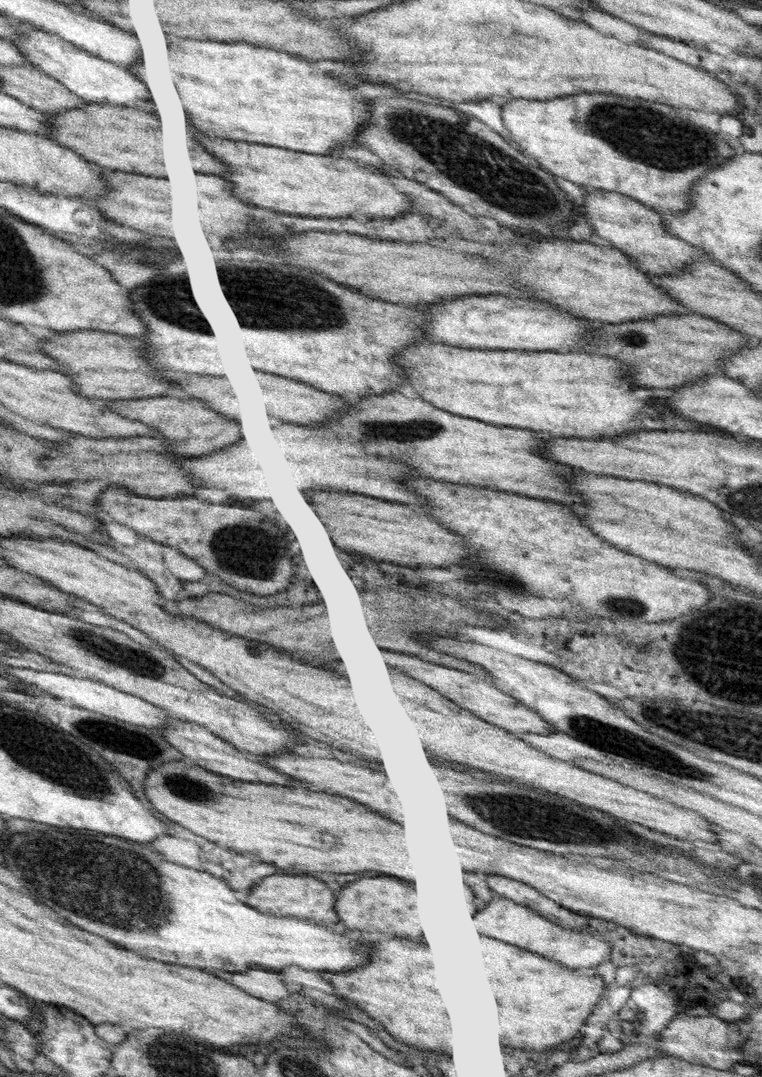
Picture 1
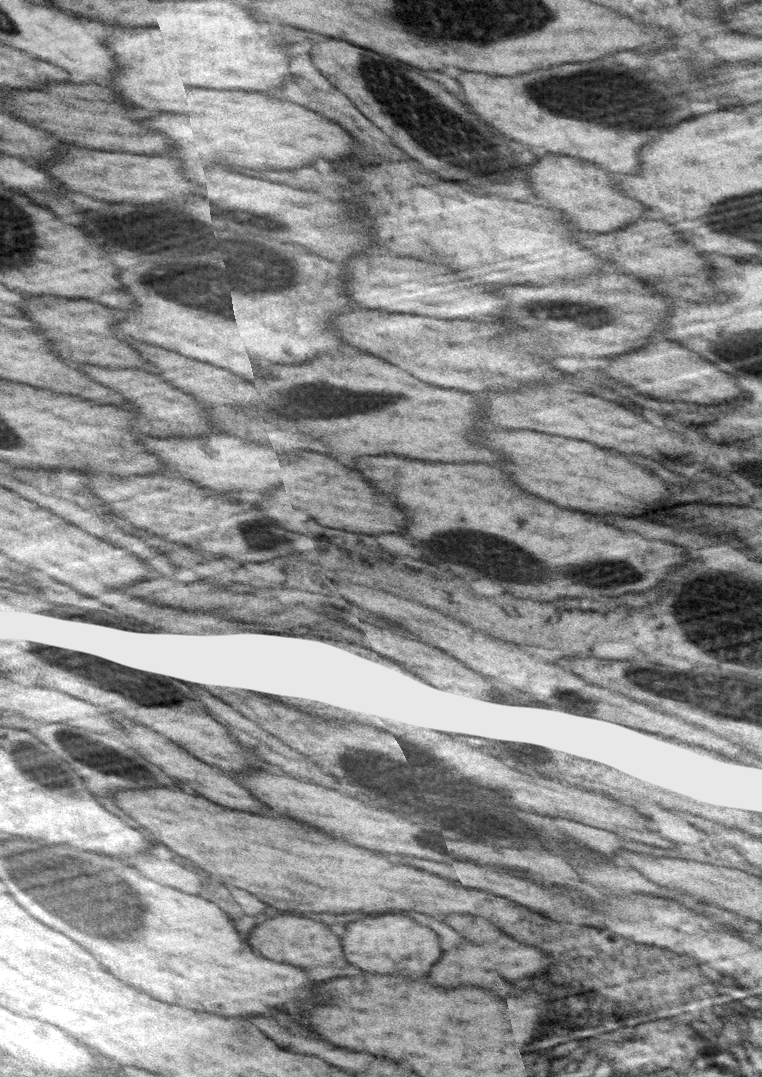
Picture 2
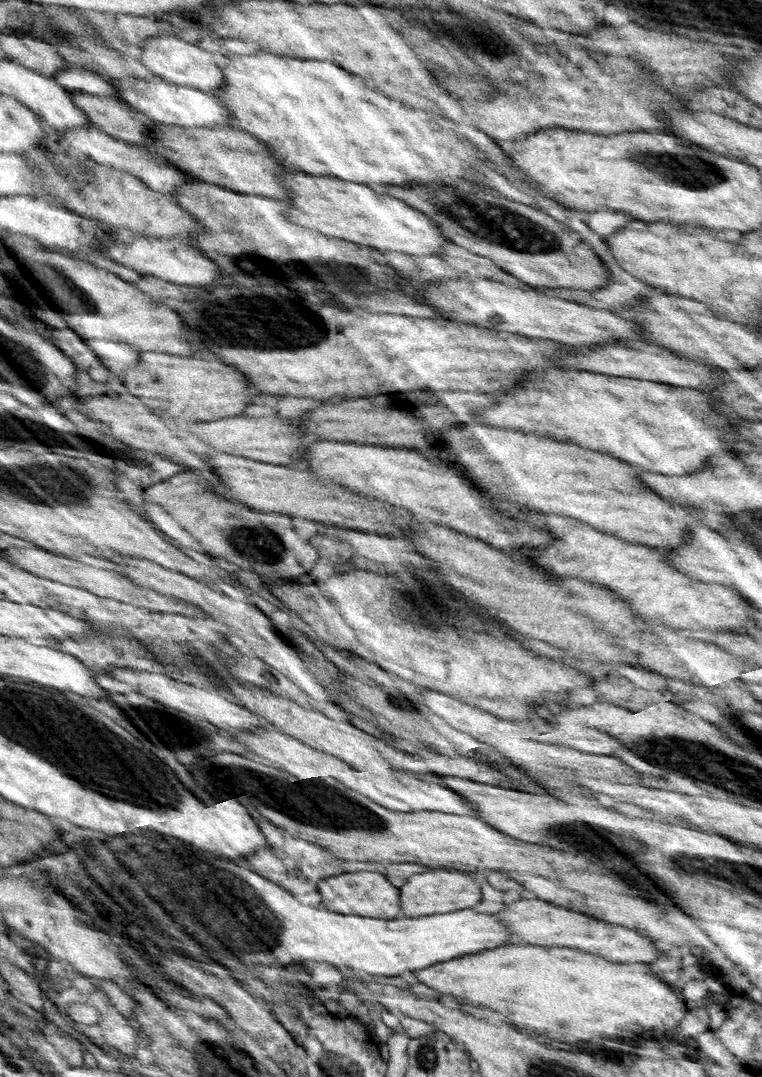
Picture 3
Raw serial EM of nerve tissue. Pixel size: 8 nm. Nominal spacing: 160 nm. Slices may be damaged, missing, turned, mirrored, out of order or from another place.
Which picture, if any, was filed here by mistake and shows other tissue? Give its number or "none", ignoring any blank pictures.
none

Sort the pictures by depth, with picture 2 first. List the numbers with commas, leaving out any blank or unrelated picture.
2, 1, 3

